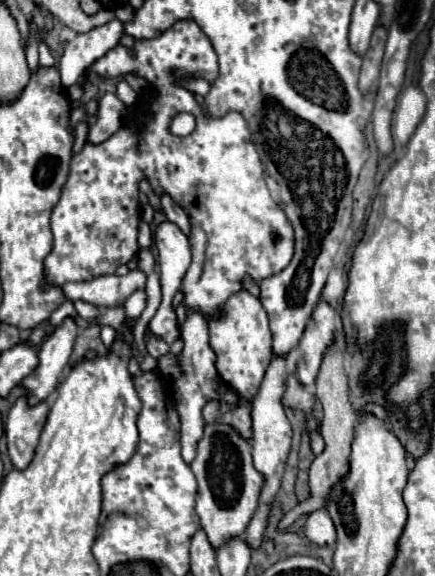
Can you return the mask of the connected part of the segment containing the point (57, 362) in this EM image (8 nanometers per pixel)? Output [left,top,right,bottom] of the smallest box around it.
[23,316,79,404]

